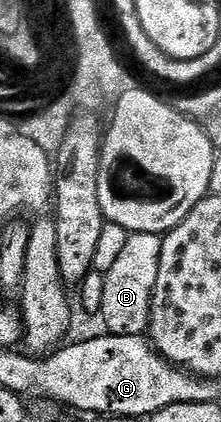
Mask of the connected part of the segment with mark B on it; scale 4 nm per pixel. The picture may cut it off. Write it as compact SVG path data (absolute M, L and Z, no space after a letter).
M131 233L123 252L106 274L104 294L99 313L109 336L143 336L150 325L151 293L155 289L160 265L162 237L156 233Z

